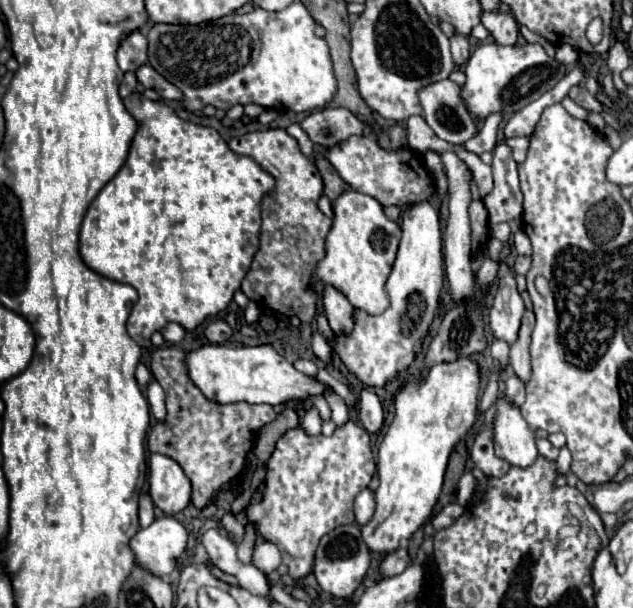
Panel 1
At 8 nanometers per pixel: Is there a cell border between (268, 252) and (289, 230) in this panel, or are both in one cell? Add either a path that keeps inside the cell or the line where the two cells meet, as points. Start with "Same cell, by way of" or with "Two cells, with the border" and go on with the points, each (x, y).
Same cell, by way of (278, 247)

